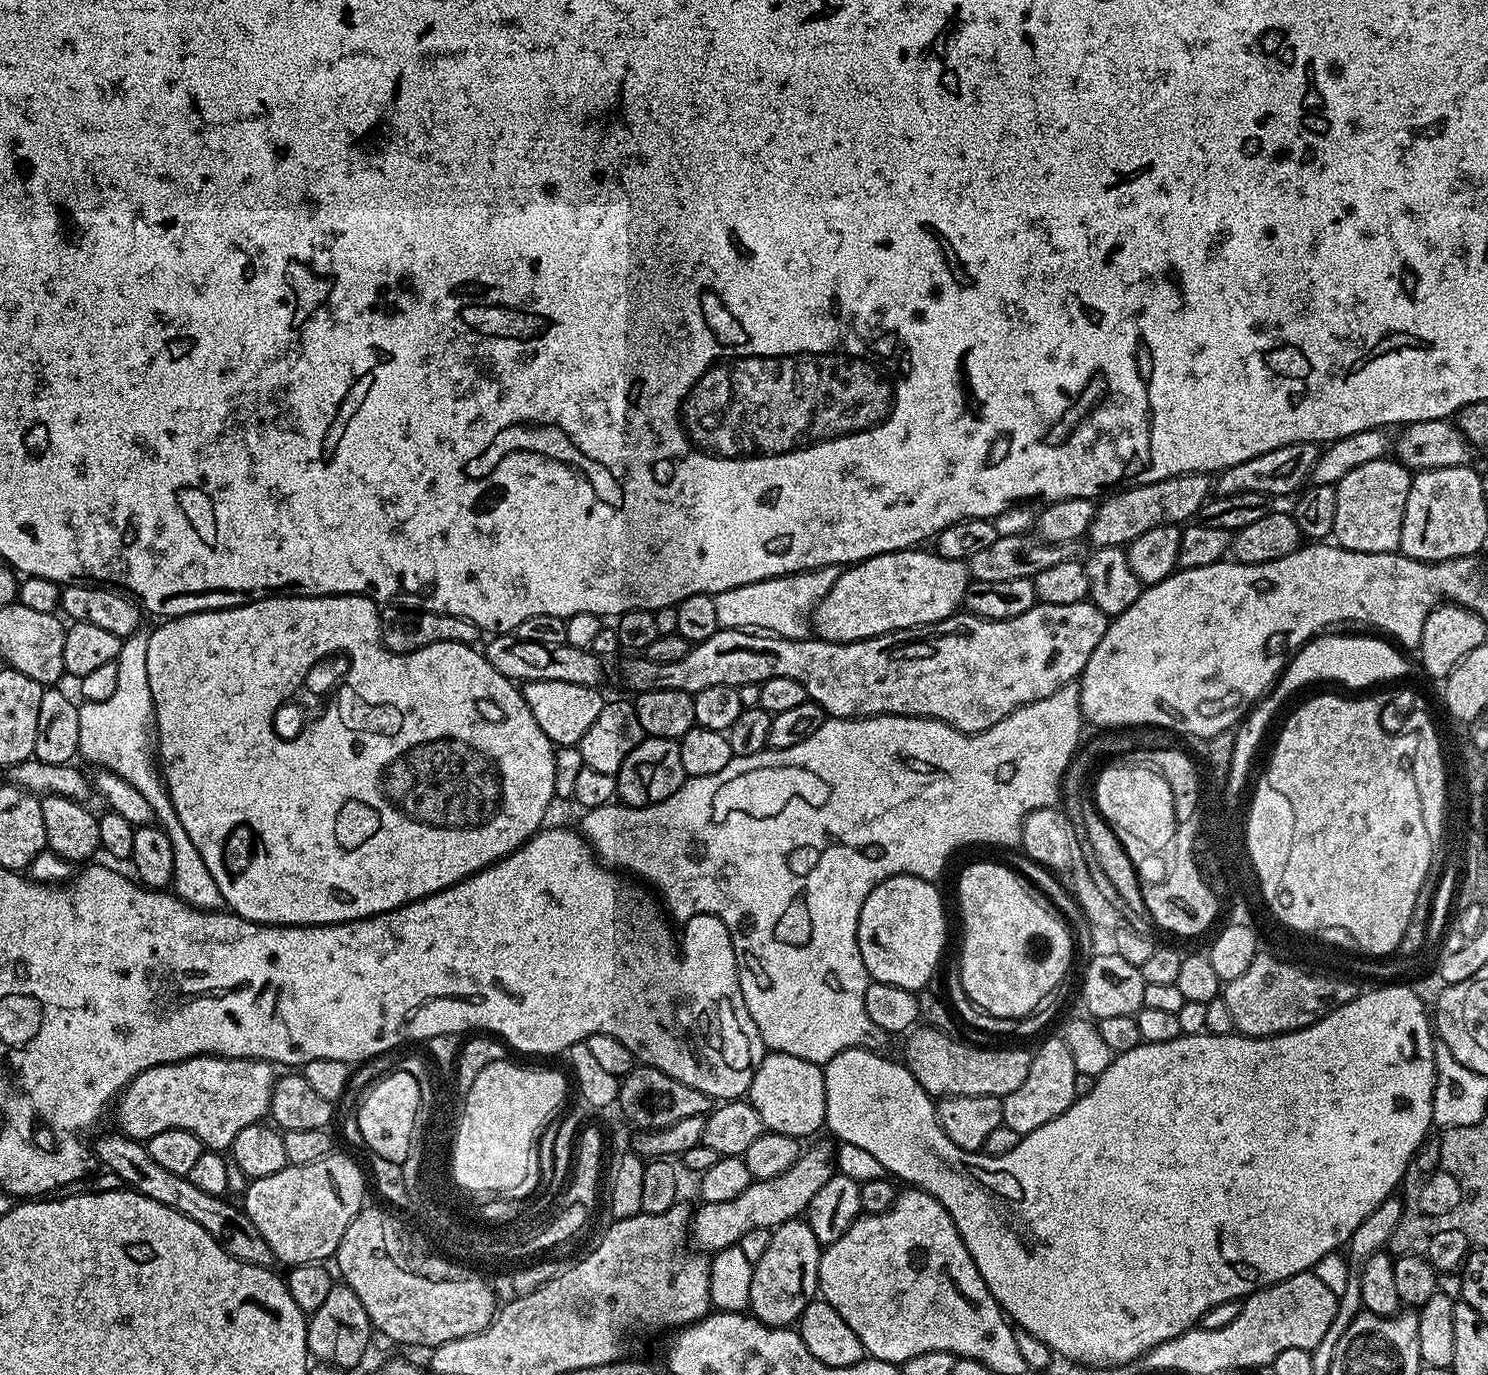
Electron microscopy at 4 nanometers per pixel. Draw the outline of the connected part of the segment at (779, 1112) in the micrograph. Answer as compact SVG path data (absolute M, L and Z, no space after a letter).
M769 1051L754 1074L754 1082L748 1087L746 1099L758 1110L765 1129L797 1138L815 1137L826 1121L826 1086L824 1070L819 1064L811 1064L790 1054Z

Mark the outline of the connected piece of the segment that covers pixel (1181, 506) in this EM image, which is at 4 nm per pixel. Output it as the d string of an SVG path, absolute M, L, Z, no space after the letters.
M1191 472L1189 476L1166 478L1162 482L1121 487L1105 495L1099 501L1094 520L1088 527L1087 543L1092 543L1093 549L1106 546L1118 548L1134 542L1138 534L1146 534L1146 530L1154 530L1154 526L1183 525L1199 513L1203 504L1208 503L1213 488L1213 481L1202 472Z

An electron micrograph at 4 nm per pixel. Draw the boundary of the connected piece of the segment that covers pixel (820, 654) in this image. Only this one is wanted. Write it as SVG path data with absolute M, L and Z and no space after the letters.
M1038 602L1033 608L1026 610L1026 614L1018 614L1018 618L992 620L992 704L988 704L988 708L976 708L976 621L979 618L971 614L957 614L955 616L947 616L944 620L938 621L937 624L923 624L920 628L903 628L897 632L888 632L885 636L871 636L869 640L855 640L849 644L839 644L838 642L830 642L829 640L819 638L791 640L785 636L774 636L755 630L721 628L719 632L715 632L710 638L706 638L706 642L691 645L686 658L681 658L679 662L662 662L659 664L658 662L650 662L647 655L644 654L629 655L627 657L628 661L620 668L620 676L624 679L625 686L632 691L632 694L649 692L650 690L682 690L683 692L695 694L706 690L706 686L722 686L723 684L734 684L737 686L753 684L753 686L759 686L765 684L770 678L794 678L794 682L802 682L809 701L823 708L825 713L832 718L922 716L929 720L940 720L944 724L949 724L951 728L958 729L959 732L971 734L994 726L994 722L1006 718L1006 714L1010 714L1015 708L1021 708L1024 704L1029 704L1030 702L1045 700L1047 696L1054 694L1062 686L1073 683L1079 677L1080 673L1084 671L1086 662L1090 662L1090 654L1094 654L1098 642L1102 642L1102 634L1106 634L1110 623L1110 617L1102 614L1102 610L1098 610L1098 606L1094 606L1090 602L1067 604L1066 606L1054 606L1053 604L1041 604Z

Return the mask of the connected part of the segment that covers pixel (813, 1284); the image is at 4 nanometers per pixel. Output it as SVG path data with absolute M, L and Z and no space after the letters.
M803 1219L787 1220L772 1229L770 1246L752 1270L748 1308L751 1315L769 1328L787 1328L799 1321L802 1310L818 1292L818 1266L822 1245Z

